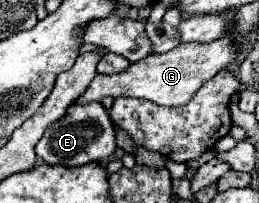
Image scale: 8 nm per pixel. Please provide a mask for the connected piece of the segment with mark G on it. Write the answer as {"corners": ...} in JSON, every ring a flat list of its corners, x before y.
{"corners":[[221,37,211,43,181,43,167,53,151,53,151,57,129,65,129,69,119,75,97,75,77,103,103,101,103,97,139,97,165,107,185,105,205,81,215,77,221,69,227,69,239,51,241,45,231,37]]}

